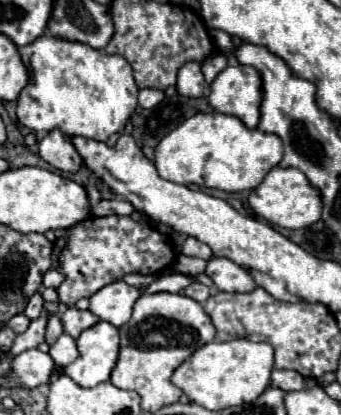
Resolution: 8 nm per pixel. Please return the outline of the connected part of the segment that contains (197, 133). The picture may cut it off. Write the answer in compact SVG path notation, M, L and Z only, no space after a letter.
M197 113L167 133L155 147L155 169L161 179L237 193L255 189L283 157L277 135L247 129L237 117L223 113Z

